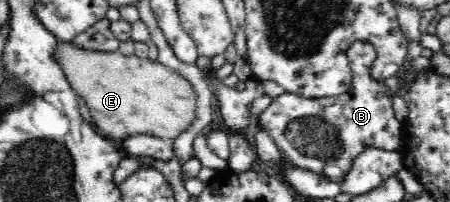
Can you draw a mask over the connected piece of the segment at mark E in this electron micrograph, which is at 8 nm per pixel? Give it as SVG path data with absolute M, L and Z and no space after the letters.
M61 42L58 46L58 51L55 52L55 57L59 61L59 65L63 68L63 71L67 75L68 83L73 87L73 90L77 93L78 98L81 98L85 104L89 107L91 112L91 124L95 127L100 135L109 137L111 139L126 139L132 137L133 135L147 135L163 139L164 141L172 142L181 133L184 133L195 120L195 110L197 110L197 95L191 86L191 83L185 79L179 72L171 70L167 66L159 63L157 60L153 61L149 58L142 58L137 56L124 56L118 51L116 52L88 52L87 50L82 50L79 47L75 47L73 43Z

